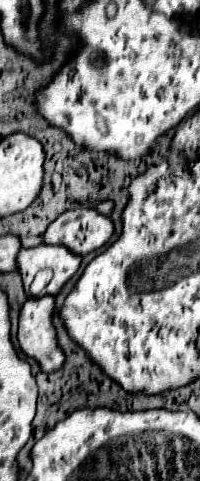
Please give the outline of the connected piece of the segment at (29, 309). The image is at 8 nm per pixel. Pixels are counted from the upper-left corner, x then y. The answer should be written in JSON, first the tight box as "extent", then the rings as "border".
{"extent":[18,297,64,373],"border":[[[28,297],[18,317],[20,349],[28,357],[34,357],[44,373],[52,373],[64,363],[64,353],[56,343],[56,331],[52,327],[52,311],[54,297]]]}

